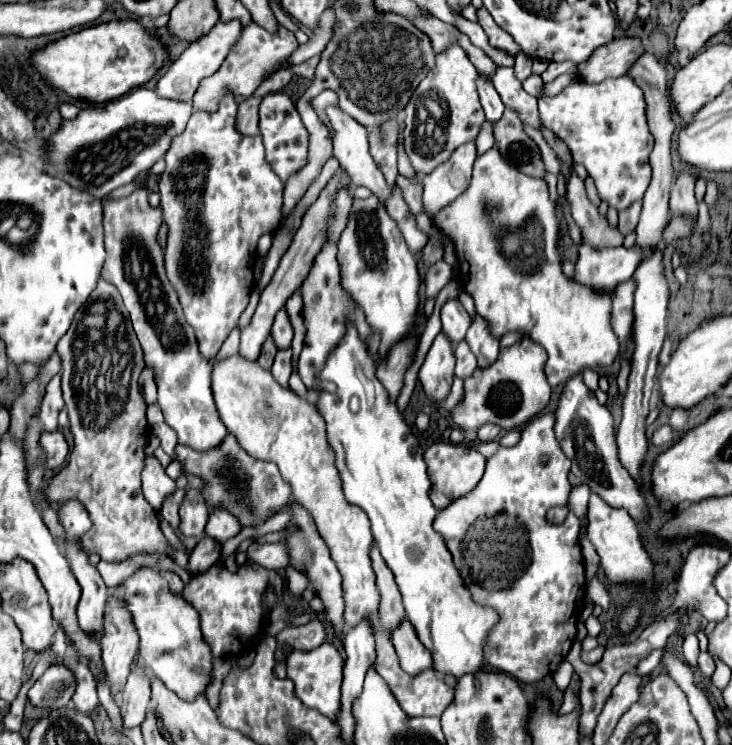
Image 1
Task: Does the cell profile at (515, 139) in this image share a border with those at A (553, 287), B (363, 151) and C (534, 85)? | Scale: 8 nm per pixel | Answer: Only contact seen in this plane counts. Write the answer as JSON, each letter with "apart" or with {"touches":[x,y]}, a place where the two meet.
{"A":{"touches":[514,165]},"B":"apart","C":"apart"}

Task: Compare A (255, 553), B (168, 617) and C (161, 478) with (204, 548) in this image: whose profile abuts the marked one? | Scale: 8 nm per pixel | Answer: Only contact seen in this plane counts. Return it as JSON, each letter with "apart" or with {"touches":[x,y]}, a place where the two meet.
{"A":"apart","B":"apart","C":"apart"}

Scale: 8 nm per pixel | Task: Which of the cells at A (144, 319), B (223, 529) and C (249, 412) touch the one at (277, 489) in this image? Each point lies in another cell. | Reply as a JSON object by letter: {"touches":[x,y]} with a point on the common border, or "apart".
{"A":{"touches":[205,450]},"B":{"touches":[234,517]},"C":{"touches":[264,460]}}

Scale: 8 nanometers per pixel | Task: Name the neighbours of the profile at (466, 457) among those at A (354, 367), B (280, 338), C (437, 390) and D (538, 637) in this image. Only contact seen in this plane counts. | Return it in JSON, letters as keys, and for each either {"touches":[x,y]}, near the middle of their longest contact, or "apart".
{"A":{"touches":[429,481]},"B":"apart","C":"apart","D":{"touches":[469,490]}}

